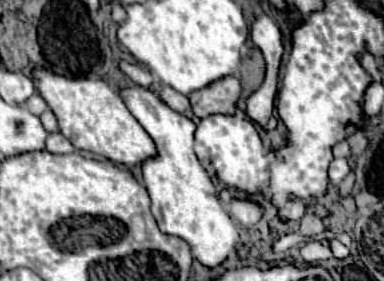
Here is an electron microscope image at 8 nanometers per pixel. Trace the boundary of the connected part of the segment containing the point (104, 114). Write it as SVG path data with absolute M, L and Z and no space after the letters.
M35 69L35 79L41 97L53 109L59 131L73 143L73 147L101 155L127 167L143 165L157 157L157 147L139 121L129 113L127 105L105 81L97 79L65 79L47 69Z

